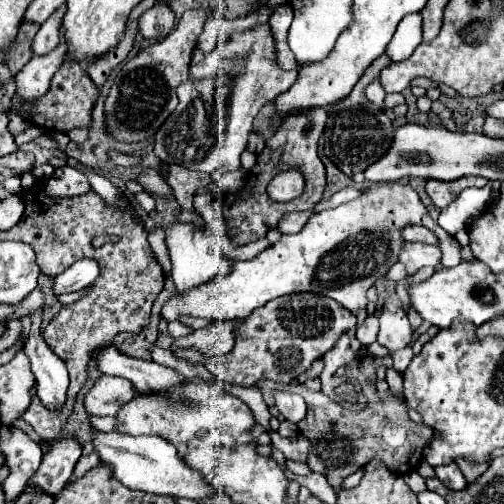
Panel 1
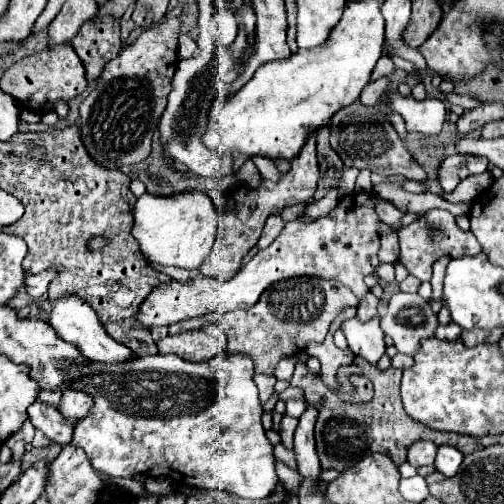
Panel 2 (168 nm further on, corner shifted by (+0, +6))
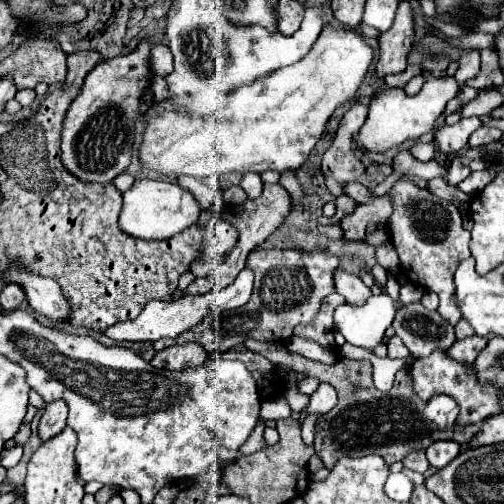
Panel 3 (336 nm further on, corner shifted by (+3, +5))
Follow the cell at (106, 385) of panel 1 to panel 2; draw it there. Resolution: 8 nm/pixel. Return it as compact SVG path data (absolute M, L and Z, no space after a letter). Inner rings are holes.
M67 388L63 392L61 404L59 404L59 412L65 418L85 418L89 414L89 410L93 408L93 396L87 392L79 392L73 388Z

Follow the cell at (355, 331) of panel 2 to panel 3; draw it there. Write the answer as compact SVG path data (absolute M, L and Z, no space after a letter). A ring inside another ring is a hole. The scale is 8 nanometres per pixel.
M388 293L370 295L364 305L344 303L334 309L334 327L344 339L356 347L372 349L380 345L384 331L396 313L394 301Z

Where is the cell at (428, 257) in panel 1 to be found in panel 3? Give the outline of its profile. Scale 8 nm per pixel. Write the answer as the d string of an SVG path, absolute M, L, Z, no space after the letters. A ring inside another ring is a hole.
M408 177L398 179L388 195L392 197L394 211L386 223L386 231L392 235L392 245L398 251L404 277L414 285L434 291L440 297L438 313L450 321L450 325L456 325L462 319L462 313L456 305L454 271L460 261L470 257L470 231L462 227L462 217L454 203L432 195L426 187L418 187Z

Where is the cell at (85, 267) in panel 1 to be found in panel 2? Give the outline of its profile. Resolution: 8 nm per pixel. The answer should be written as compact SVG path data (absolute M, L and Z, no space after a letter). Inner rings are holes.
M47 268L47 270L43 270L43 272L37 274L37 276L27 276L27 280L25 280L25 290L27 290L27 294L33 296L33 298L43 296L43 294L47 292L49 284L51 284L57 276L59 276L59 270L57 270L57 268Z

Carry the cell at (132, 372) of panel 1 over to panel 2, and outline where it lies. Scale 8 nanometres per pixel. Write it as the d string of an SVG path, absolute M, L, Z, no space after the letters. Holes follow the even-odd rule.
M67 296L67 298L61 298L57 304L53 304L53 310L51 310L51 326L53 330L69 344L75 344L79 348L79 352L91 360L91 362L103 362L103 364L121 364L121 362L129 362L135 358L135 354L115 342L103 328L99 316L93 312L93 308L89 308L89 304L77 296Z

